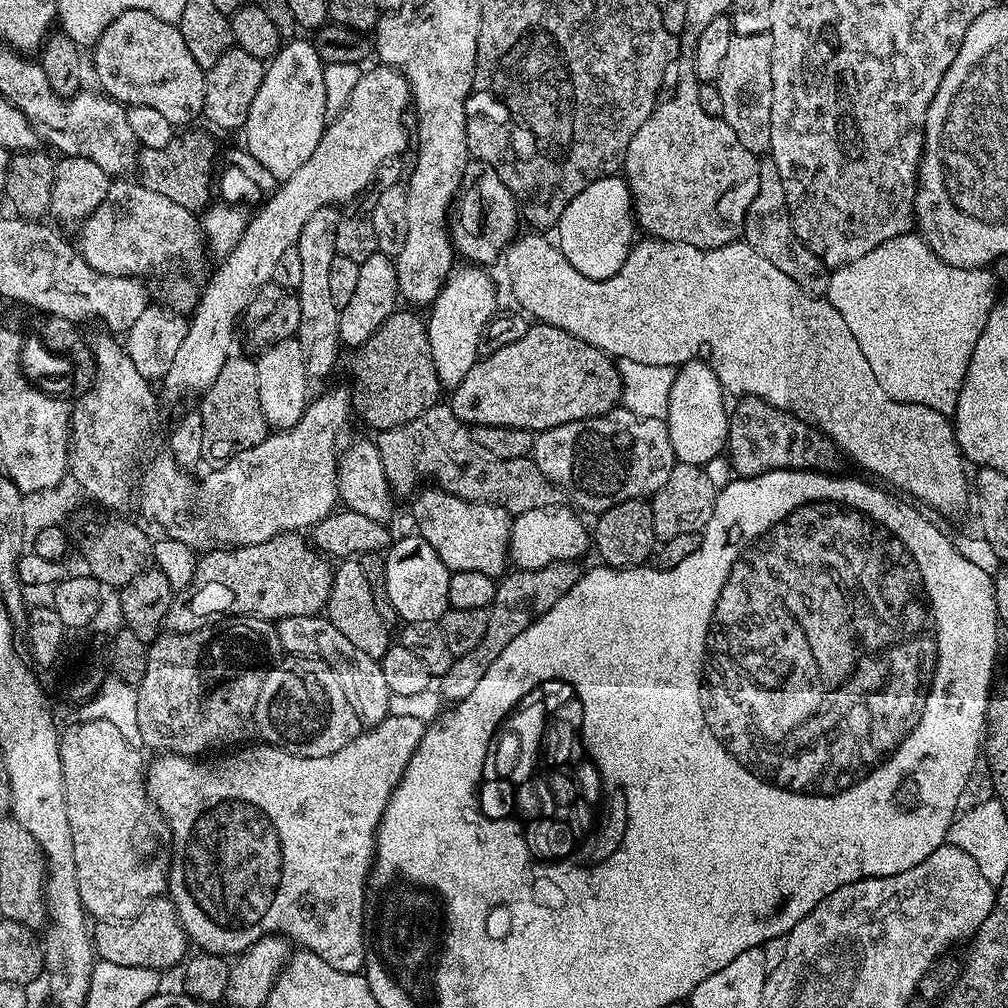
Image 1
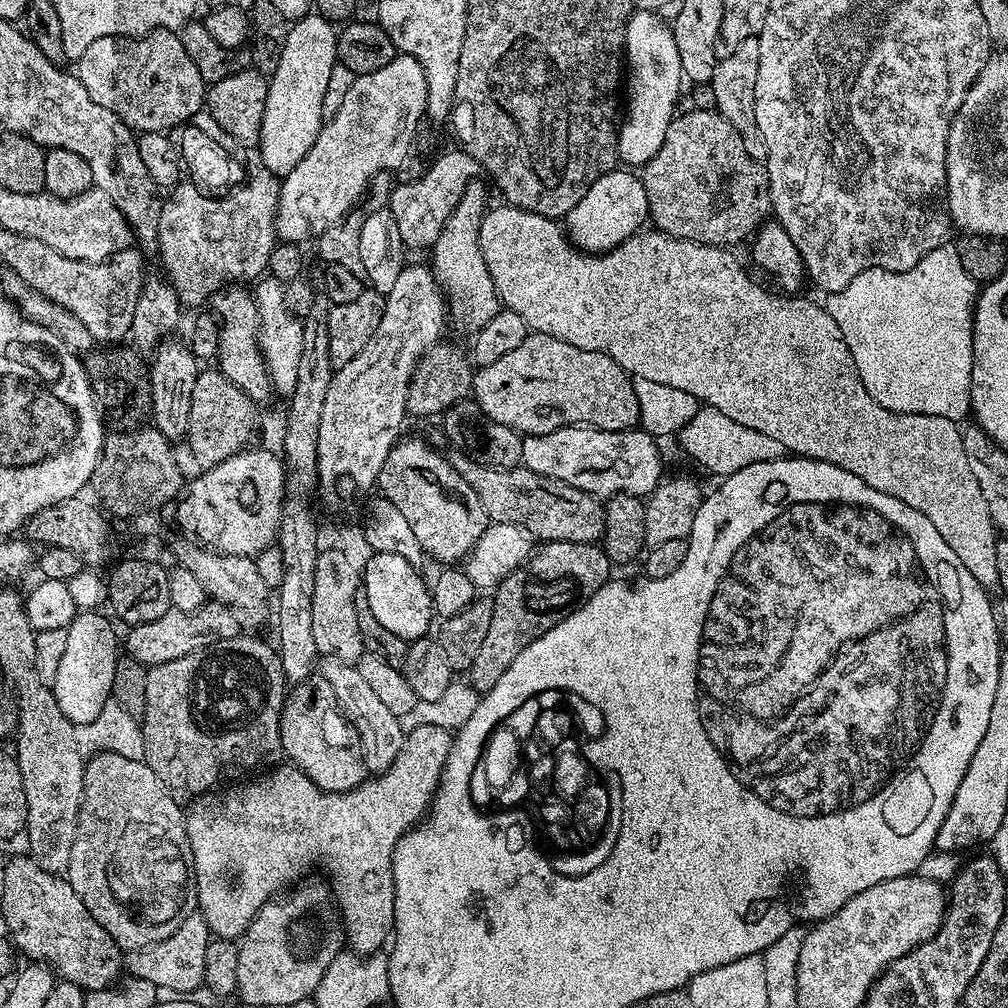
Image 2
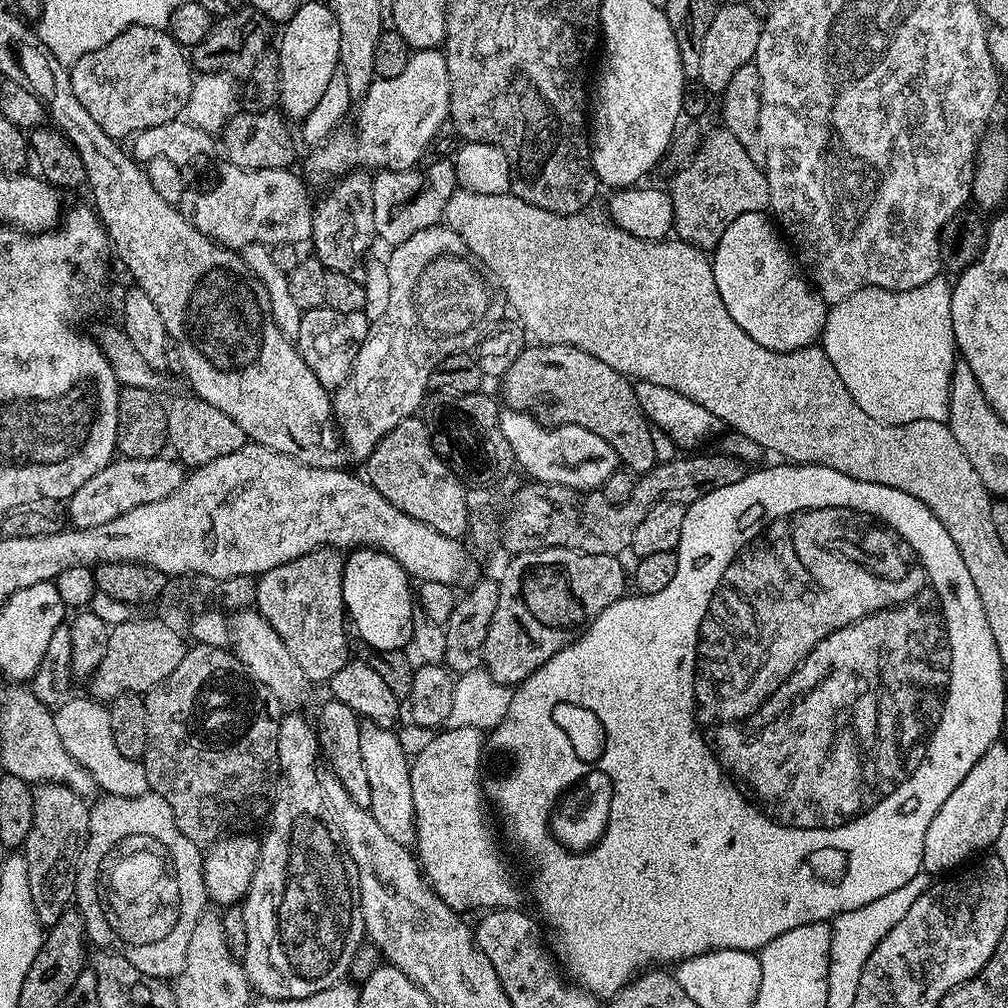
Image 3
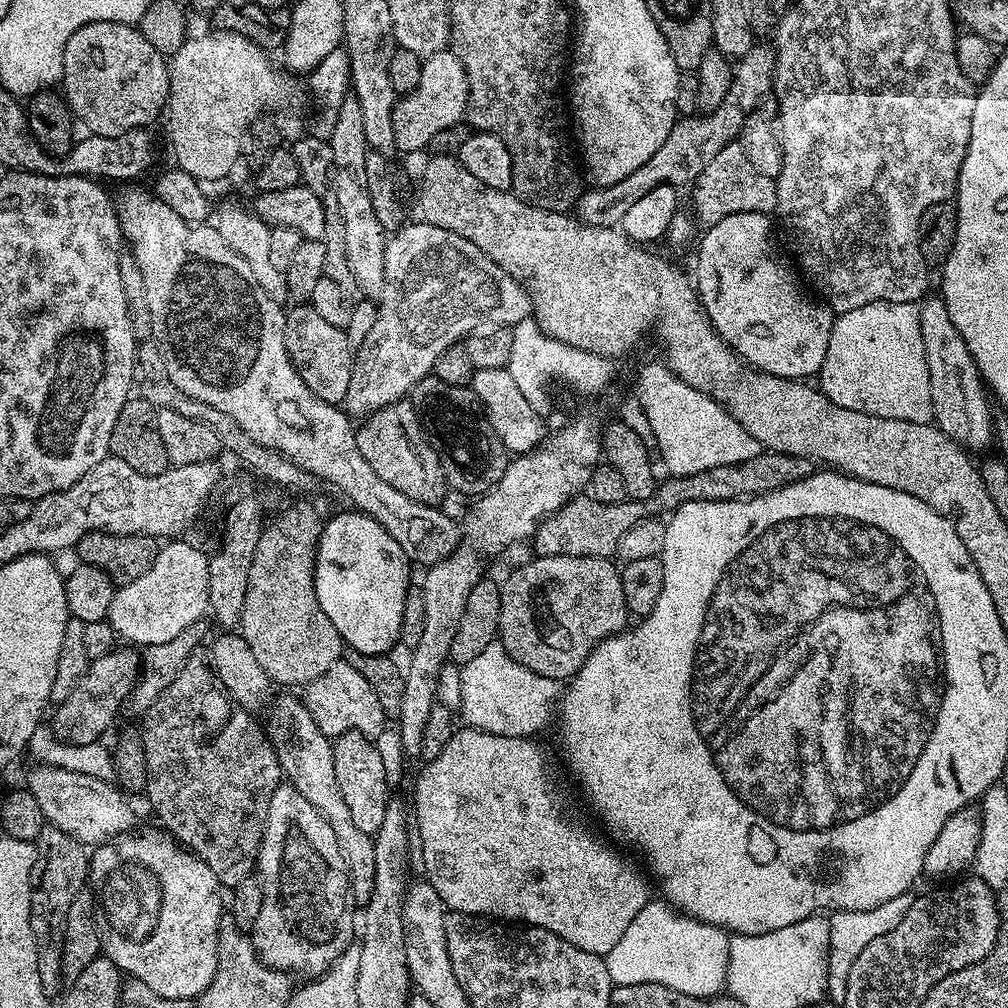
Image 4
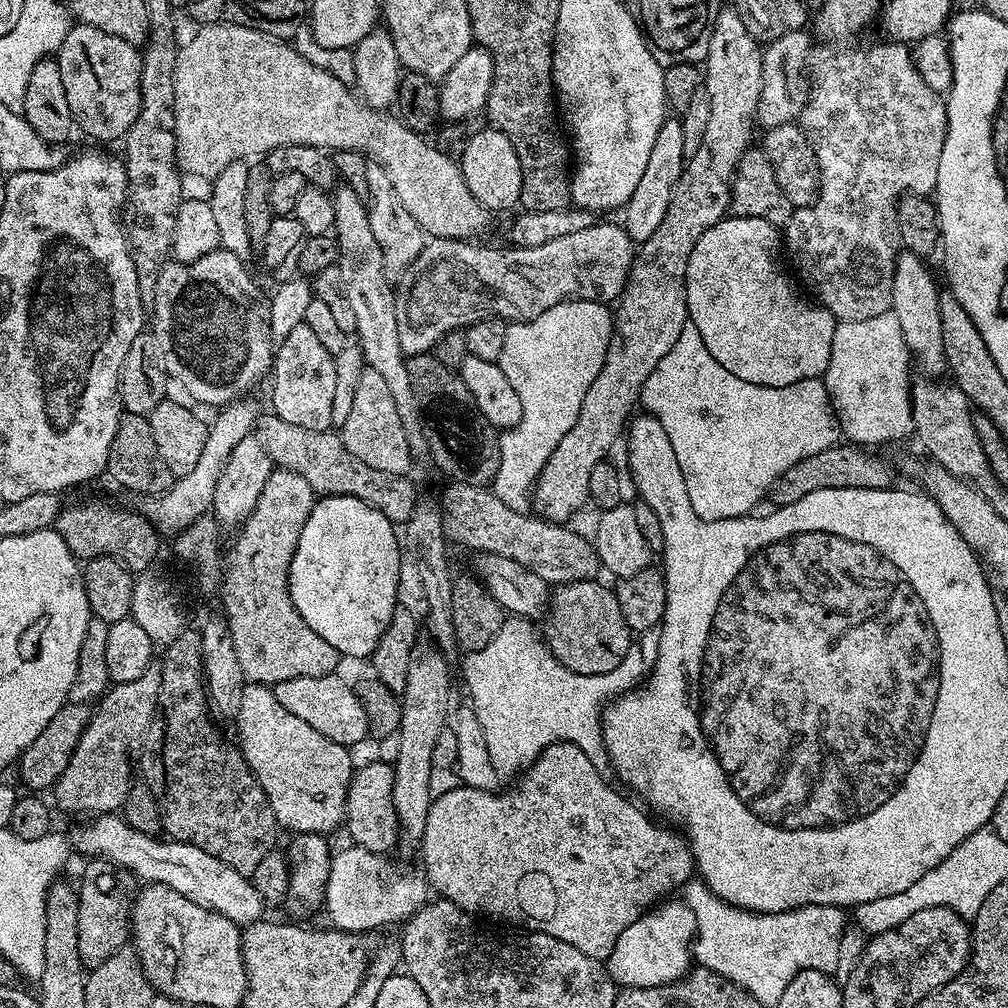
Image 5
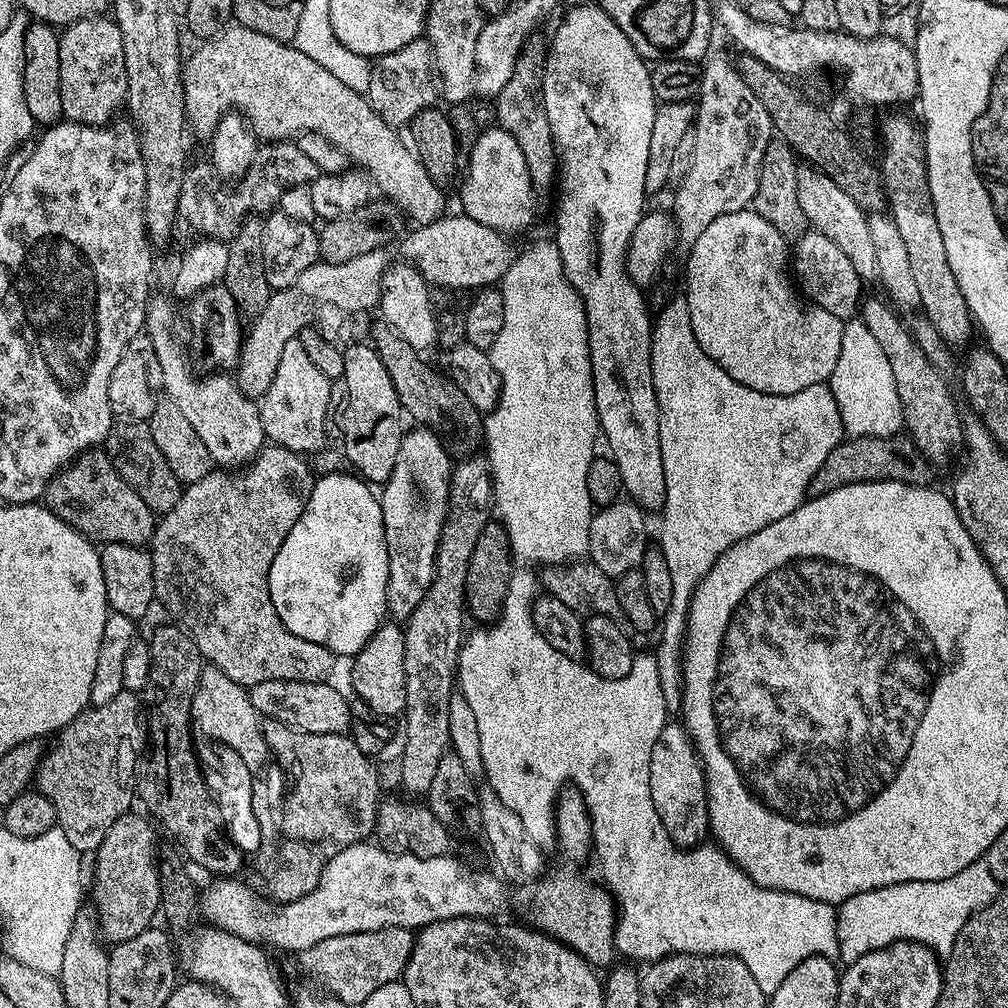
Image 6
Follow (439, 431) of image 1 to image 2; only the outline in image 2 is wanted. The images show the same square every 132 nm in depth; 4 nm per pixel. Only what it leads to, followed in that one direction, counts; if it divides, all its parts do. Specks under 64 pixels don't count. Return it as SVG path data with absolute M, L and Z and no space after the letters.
M471 455L455 457L457 470L470 482L486 510L489 521L516 524L532 538L547 542L582 542L595 544L604 534L604 504L589 492L578 490L566 482L534 474L529 468L486 468Z

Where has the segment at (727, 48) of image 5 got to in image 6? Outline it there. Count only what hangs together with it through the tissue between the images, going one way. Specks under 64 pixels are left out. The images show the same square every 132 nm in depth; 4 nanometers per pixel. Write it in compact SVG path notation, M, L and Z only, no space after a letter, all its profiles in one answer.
M714 56L703 65L700 95L695 105L694 162L690 162L686 178L675 185L676 197L672 200L672 208L670 207L670 215L676 221L679 243L684 246L698 242L698 237L705 232L706 226L710 226L710 222L714 222L714 218L722 218L722 214L745 211L751 205L758 190L758 178L766 146L774 138L770 114L766 114L762 102L754 98L750 86L746 86L735 63L724 56Z

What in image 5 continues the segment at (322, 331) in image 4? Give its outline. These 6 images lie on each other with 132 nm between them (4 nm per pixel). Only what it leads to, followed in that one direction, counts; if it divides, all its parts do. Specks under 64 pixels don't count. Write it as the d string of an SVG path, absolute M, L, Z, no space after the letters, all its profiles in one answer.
M308 324L294 326L290 334L279 340L274 348L270 369L271 411L274 415L282 418L282 422L290 422L306 430L329 431L333 427L330 406L334 406L334 385L338 378L338 374L334 374L335 365L334 353L322 346Z

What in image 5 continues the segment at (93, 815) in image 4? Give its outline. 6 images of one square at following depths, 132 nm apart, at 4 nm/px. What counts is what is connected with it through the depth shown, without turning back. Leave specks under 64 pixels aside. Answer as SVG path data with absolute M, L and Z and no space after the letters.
M100 814L89 820L92 821L77 830L76 844L74 840L75 851L77 848L85 852L85 857L109 860L125 873L141 876L141 881L170 886L170 890L178 890L178 894L190 898L190 902L222 914L238 926L252 924L265 915L265 902L258 890L254 890L251 879L206 854L206 850L198 850L198 846L181 840L148 836L131 828L116 814Z

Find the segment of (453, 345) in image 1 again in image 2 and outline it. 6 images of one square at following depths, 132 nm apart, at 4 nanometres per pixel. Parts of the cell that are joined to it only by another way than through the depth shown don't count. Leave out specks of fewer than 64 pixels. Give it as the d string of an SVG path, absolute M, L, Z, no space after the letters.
M473 182L466 186L464 193L458 198L458 206L446 218L438 238L430 245L432 260L430 267L436 275L441 289L450 305L450 312L456 315L456 324L467 334L480 331L494 314L501 311L500 295L496 293L494 278L490 278L490 270L482 258L480 245L480 227L484 221L484 214L489 207L488 192Z

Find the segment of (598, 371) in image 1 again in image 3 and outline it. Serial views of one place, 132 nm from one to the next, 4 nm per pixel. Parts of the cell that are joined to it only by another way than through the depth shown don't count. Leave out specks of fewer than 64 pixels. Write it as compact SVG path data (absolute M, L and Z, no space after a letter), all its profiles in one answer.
M533 343L514 358L514 366L501 377L500 384L507 407L529 412L545 426L573 424L590 430L590 434L598 434L598 438L614 448L627 471L643 474L656 467L653 425L644 421L640 400L632 389L633 381L614 370L614 366L606 366L606 362L594 358L594 354L586 354L586 350L574 346Z

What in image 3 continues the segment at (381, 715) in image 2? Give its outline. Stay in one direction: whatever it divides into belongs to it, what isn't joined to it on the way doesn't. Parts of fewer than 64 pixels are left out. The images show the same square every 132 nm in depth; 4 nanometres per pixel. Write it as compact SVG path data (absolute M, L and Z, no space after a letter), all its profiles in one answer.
M364 722L360 725L362 742L362 766L366 766L366 782L370 782L370 806L374 822L394 838L394 842L405 846L416 842L416 811L414 794L410 786L410 758L402 750L400 737L392 728L382 728L378 724Z

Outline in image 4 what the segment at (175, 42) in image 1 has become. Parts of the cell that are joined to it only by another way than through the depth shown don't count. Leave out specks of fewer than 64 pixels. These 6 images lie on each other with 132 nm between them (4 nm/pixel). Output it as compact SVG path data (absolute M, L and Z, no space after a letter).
M94 22L82 26L70 36L70 42L66 42L66 50L64 51L64 78L62 81L62 95L68 101L69 109L77 121L80 120L88 127L87 131L93 136L121 136L135 128L147 129L148 124L152 124L156 119L161 119L162 113L165 111L168 102L168 74L170 71L169 61L158 50L154 50L154 46L150 46L150 42L146 42L146 38L140 33L139 27L131 24L119 24L118 22Z

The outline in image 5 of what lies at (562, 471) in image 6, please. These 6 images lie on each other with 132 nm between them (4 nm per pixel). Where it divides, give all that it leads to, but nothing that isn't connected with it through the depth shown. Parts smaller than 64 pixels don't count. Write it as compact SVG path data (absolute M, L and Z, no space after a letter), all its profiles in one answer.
M563 300L558 306L550 306L538 318L518 320L508 324L506 343L502 346L502 354L498 361L502 374L510 378L510 386L522 398L522 418L512 428L503 429L500 437L500 461L498 474L490 487L506 506L513 510L527 513L530 508L532 489L540 471L546 466L550 454L566 438L566 434L574 422L578 422L578 410L582 410L582 398L586 387L584 376L584 328L592 324L596 316L597 301L594 300Z

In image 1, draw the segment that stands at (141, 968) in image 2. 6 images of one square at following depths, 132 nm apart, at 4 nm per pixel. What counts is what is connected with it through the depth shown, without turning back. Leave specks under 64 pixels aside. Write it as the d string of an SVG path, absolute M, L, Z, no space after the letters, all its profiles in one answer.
M160 898L149 904L133 920L97 923L92 934L92 942L95 955L106 962L114 962L114 966L140 966L142 968L165 970L164 968L172 968L175 964L177 966L183 965L190 952L188 935L185 934L184 927L180 924L175 906L168 898Z

